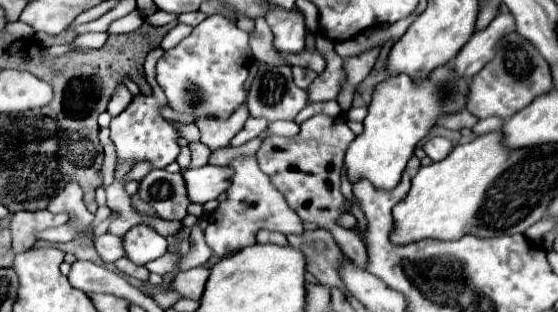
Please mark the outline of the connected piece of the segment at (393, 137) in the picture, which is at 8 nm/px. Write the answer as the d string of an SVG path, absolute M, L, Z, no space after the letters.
M449 64L437 68L423 84L411 82L409 76L401 74L387 78L375 88L373 100L369 104L369 114L363 120L363 134L359 134L345 154L345 172L351 184L359 180L369 180L379 190L391 190L399 184L407 160L413 156L413 150L419 140L435 126L439 116L457 112L465 108L469 80L461 80Z

